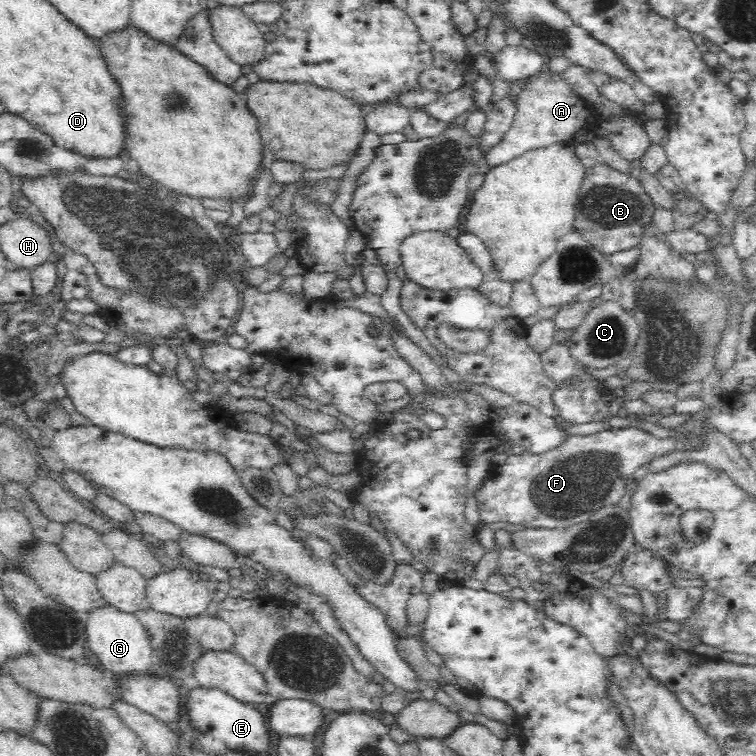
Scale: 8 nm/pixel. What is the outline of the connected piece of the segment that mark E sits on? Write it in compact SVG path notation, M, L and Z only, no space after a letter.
M196 686L196 688L190 688L186 690L188 694L184 696L182 694L182 714L188 716L190 722L202 730L202 733L210 733L214 738L221 740L230 750L242 751L250 750L256 754L260 754L260 750L266 750L268 748L268 734L266 730L269 730L266 723L266 717L262 716L262 708L254 708L253 703L245 703L234 698L234 695L228 694L225 690L220 687L205 687Z

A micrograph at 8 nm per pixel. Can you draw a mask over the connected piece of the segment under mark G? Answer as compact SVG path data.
M106 603L92 607L85 613L84 621L87 645L106 668L108 675L149 672L155 661L150 637L134 613L127 613Z

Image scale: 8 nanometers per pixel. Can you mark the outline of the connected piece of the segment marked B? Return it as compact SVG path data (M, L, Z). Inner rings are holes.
M600 162L586 170L575 202L573 230L580 233L596 252L607 257L640 245L644 230L653 224L656 207L654 199L646 194L630 171L616 170Z

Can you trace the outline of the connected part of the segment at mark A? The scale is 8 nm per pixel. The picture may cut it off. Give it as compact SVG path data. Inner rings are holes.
M547 67L530 77L522 85L516 101L516 113L512 126L506 131L502 140L484 154L485 163L498 166L508 162L527 150L543 147L550 143L572 141L575 132L589 126L590 114L596 111L590 103L574 93L561 74L551 72Z

